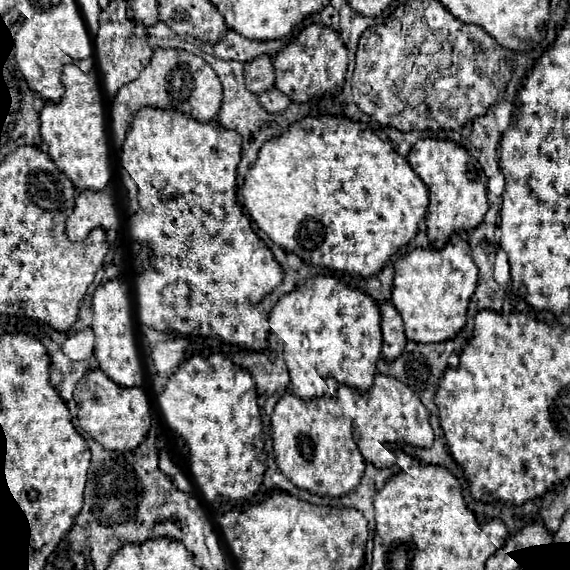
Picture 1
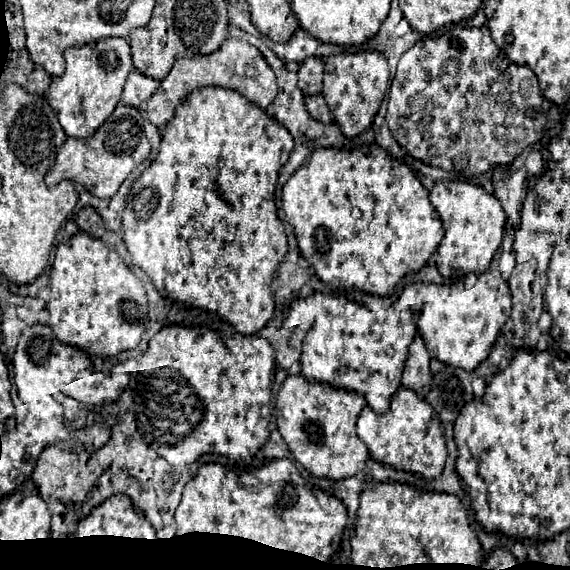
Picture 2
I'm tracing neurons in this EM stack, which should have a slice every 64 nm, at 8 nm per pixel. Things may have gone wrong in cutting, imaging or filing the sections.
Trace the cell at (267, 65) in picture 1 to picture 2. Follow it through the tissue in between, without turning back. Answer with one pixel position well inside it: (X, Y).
(312, 70)

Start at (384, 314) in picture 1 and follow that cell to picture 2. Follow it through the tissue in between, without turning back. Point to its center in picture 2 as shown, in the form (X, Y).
(417, 376)

